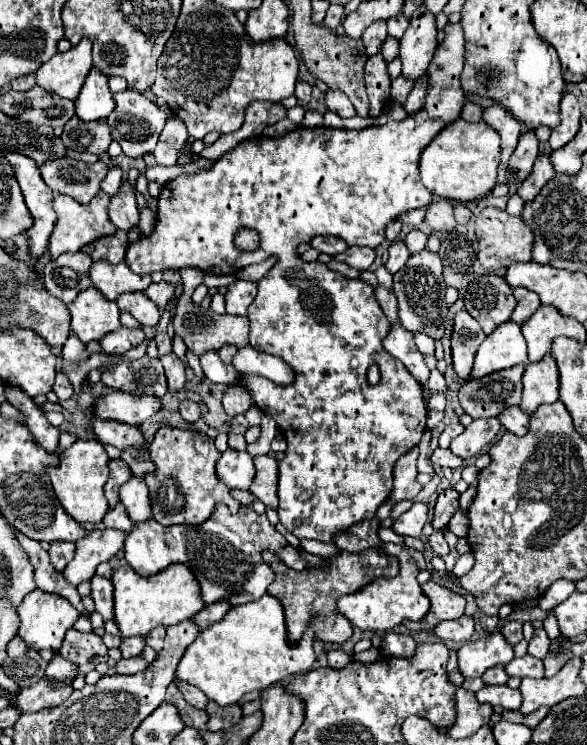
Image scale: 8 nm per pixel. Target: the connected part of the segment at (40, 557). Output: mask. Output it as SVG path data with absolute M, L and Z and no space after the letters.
M16 531L16 539L18 539L18 543L24 547L24 551L32 559L32 565L34 565L34 571L36 571L36 585L38 585L38 589L42 589L46 593L56 593L56 595L68 599L78 609L80 615L88 615L86 609L82 607L82 597L78 595L76 587L72 587L62 577L62 573L52 567L52 563L48 559L48 553L40 547L40 543L34 541L34 539L28 539L26 535L22 535L18 531Z

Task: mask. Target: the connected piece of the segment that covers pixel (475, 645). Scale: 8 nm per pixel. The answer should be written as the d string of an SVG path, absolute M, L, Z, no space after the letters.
M490 633L478 641L468 641L464 643L460 649L458 649L458 669L460 673L466 677L466 679L474 679L474 677L482 677L482 673L490 667L496 667L496 665L506 665L514 659L514 649L512 645L508 645L502 637L502 633Z

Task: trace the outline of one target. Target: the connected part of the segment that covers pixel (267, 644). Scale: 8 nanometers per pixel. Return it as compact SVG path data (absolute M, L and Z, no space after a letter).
M264 595L248 605L232 607L218 623L204 629L192 645L188 645L176 669L176 679L198 687L208 699L218 705L238 703L250 691L264 691L266 687L286 681L292 675L306 673L314 663L314 635L308 629L300 643L290 645L286 639L286 623L282 603L272 595Z

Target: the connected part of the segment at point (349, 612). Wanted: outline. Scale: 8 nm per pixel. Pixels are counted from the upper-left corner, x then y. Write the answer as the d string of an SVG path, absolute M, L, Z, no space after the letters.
M384 543L382 549L400 561L398 575L392 579L376 579L368 587L362 587L358 593L344 595L338 599L338 613L362 631L368 629L368 631L386 633L392 627L400 625L402 621L420 621L430 609L430 601L422 593L420 583L416 581L416 575L420 569L416 561L410 557L408 549L402 545L394 545L394 543Z

